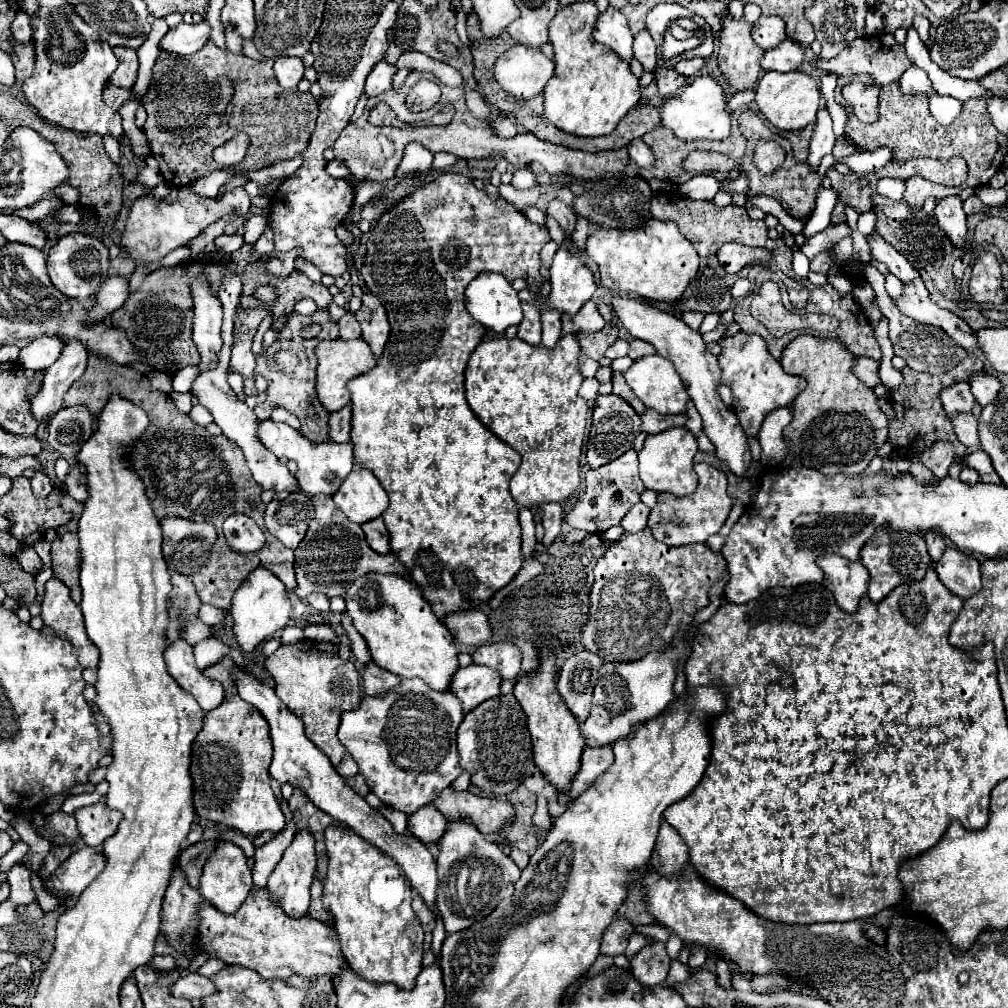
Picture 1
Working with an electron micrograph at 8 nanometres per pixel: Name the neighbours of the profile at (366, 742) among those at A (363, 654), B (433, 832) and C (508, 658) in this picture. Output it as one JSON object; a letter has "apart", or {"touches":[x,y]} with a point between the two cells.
{"A":"apart","B":{"touches":[420,807]},"C":"apart"}

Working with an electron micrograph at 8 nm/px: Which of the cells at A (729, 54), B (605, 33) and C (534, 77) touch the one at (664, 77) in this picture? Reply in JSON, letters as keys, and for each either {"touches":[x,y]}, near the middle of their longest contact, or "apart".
{"A":"apart","B":"apart","C":"apart"}

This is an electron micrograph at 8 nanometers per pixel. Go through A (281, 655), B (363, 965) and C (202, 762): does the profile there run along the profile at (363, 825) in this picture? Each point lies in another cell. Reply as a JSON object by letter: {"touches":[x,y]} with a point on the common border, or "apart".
{"A":{"touches":[306,734]},"B":{"touches":[383,852]},"C":{"touches":[261,714]}}

